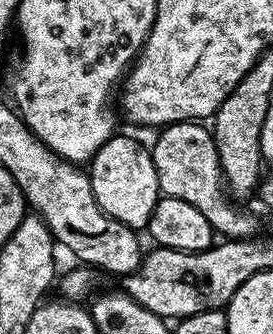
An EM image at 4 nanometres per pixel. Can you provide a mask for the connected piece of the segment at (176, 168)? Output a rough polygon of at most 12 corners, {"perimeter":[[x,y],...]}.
{"perimeter":[[178,121],[150,146],[162,196],[223,239],[256,236],[225,192],[210,128]]}

